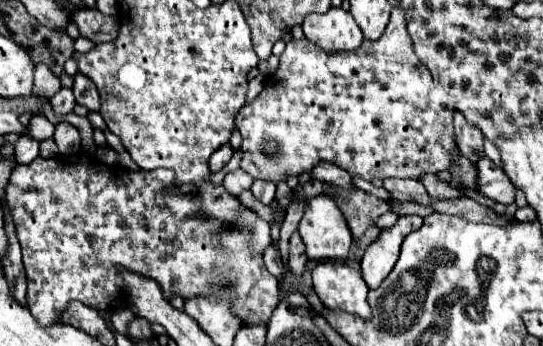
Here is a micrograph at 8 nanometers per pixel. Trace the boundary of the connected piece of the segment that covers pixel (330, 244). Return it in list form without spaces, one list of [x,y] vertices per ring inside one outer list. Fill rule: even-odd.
[[[328,195],[306,201],[298,233],[310,259],[346,259],[352,243],[346,219]]]

